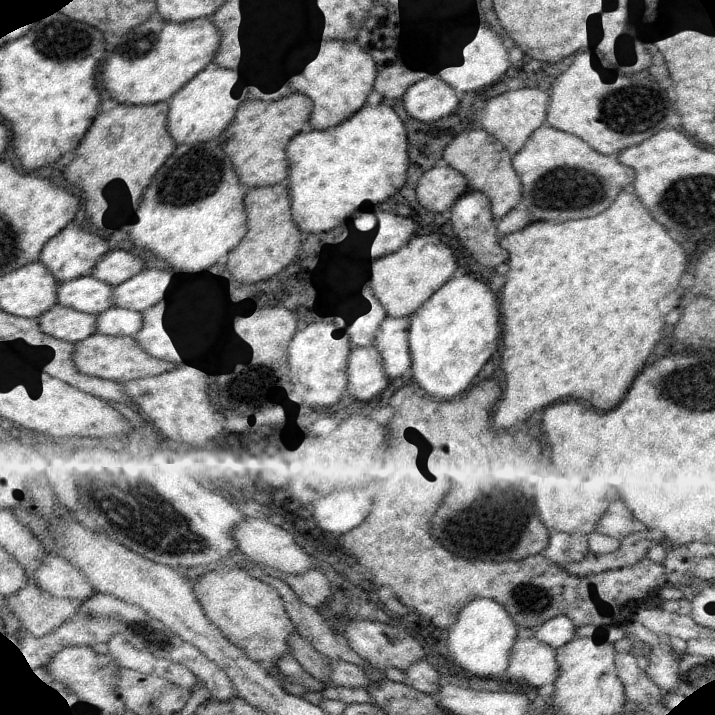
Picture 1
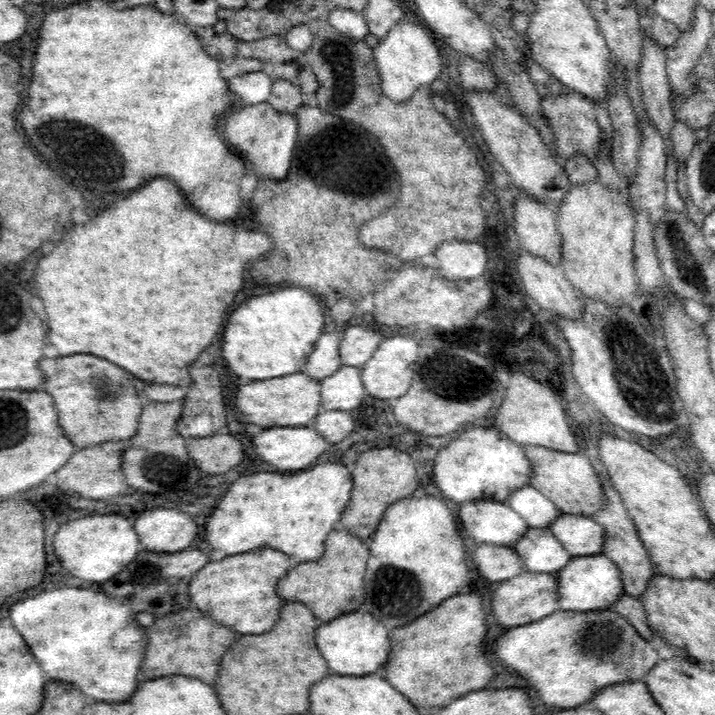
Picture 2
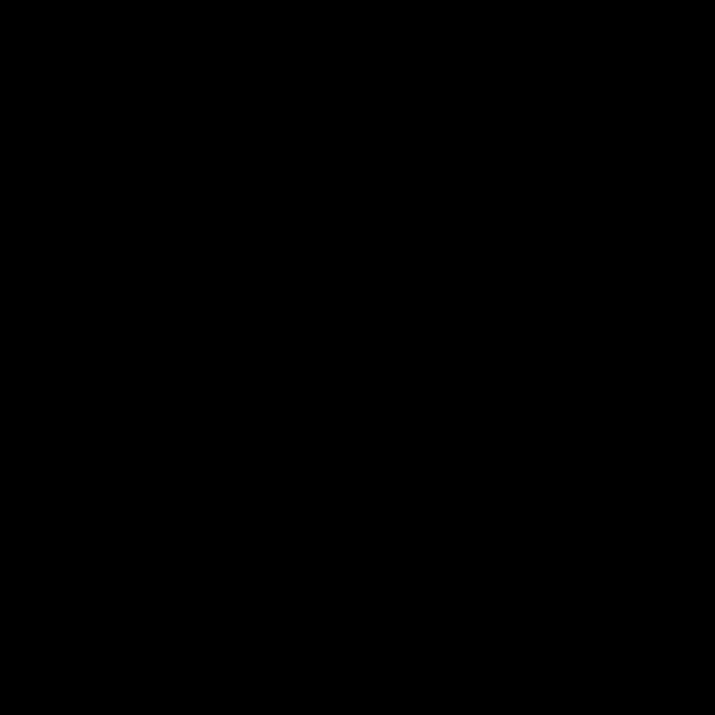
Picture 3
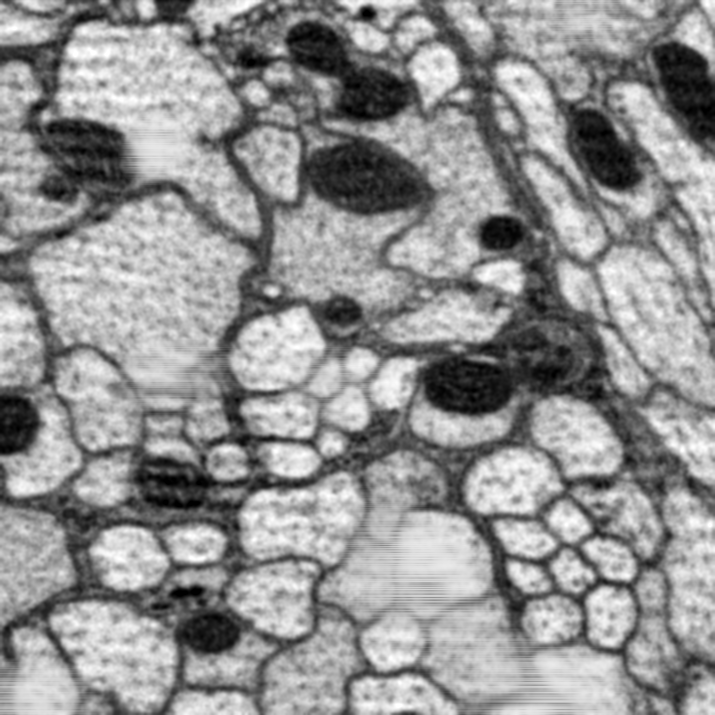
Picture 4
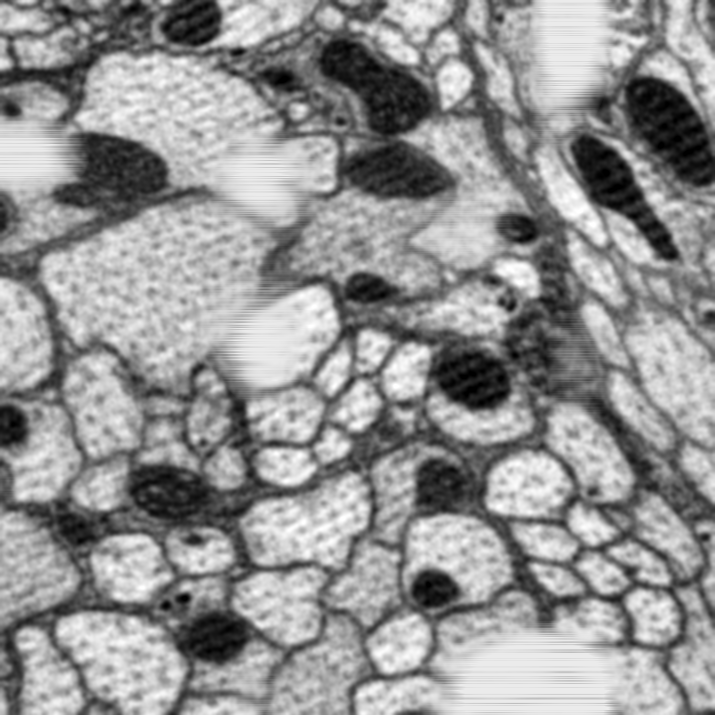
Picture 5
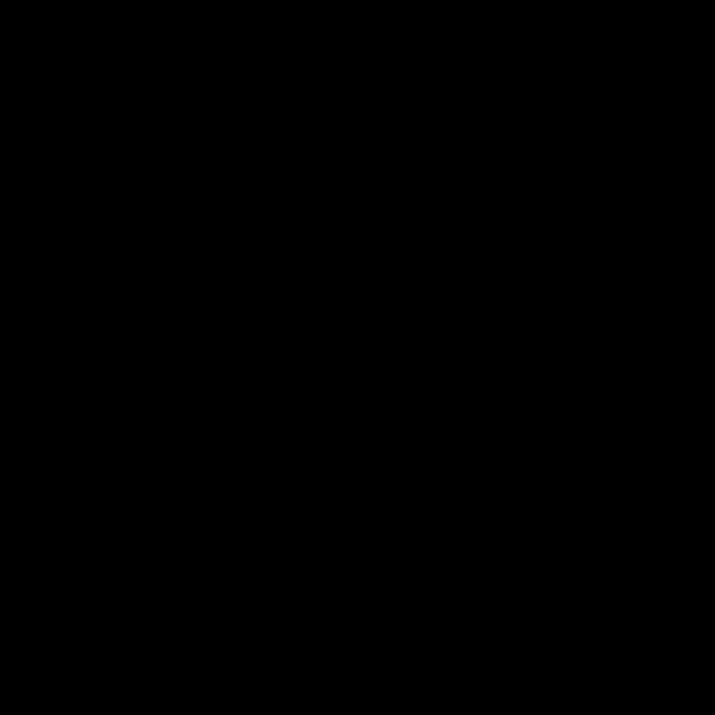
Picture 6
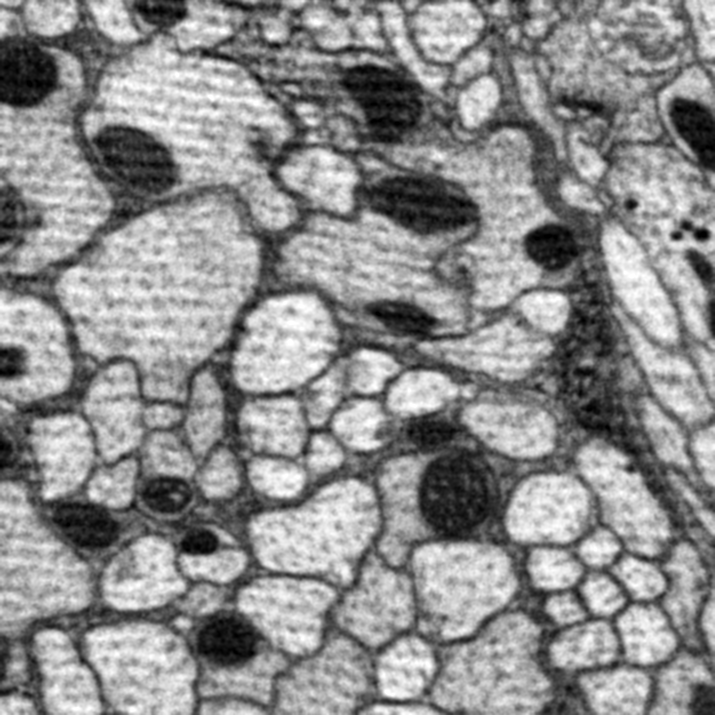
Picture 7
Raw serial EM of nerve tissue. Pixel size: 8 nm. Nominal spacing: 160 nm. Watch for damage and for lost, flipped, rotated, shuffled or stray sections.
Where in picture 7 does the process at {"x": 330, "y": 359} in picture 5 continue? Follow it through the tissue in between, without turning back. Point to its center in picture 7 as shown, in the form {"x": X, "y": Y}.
{"x": 322, "y": 397}

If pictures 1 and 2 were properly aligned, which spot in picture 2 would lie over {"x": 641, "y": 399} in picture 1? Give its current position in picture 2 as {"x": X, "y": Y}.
{"x": 128, "y": 165}

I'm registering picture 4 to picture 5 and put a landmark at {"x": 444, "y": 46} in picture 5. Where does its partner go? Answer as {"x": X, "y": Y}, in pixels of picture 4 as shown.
{"x": 434, "y": 39}

